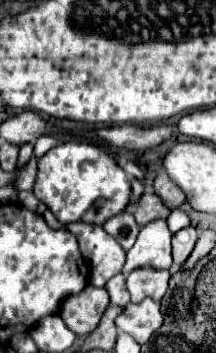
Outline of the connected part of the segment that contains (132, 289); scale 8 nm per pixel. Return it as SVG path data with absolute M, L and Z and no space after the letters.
M139 267L129 273L127 289L131 293L131 301L139 303L145 297L161 301L167 291L167 281L171 273L167 269L153 269L153 267Z

